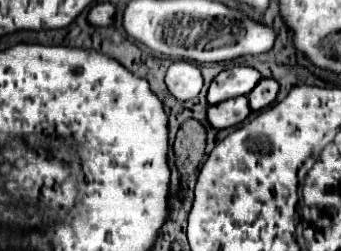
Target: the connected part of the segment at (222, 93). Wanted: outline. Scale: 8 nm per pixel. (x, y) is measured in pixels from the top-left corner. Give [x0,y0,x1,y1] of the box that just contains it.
[208,65,260,105]

